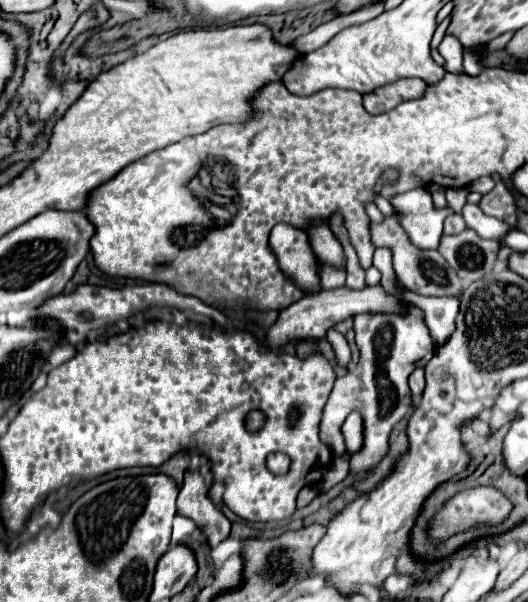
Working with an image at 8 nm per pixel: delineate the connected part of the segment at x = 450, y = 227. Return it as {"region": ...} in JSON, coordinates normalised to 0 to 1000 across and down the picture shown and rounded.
{"region":[[[854,359],[854,362],[843,365],[843,382],[839,382],[839,389],[843,389],[843,392],[873,389],[881,379],[884,379],[884,375],[881,375],[881,365],[877,365],[873,359],[862,359],[862,362]]]}

